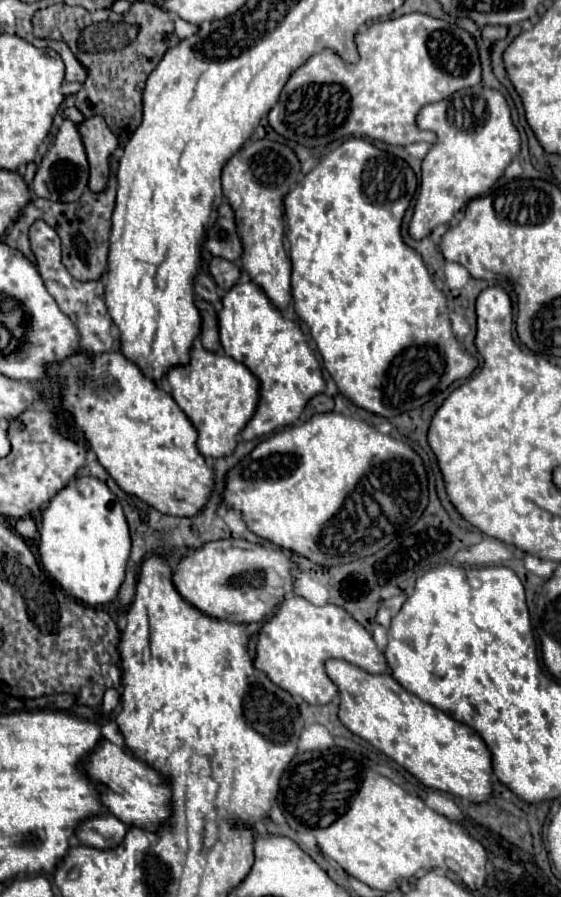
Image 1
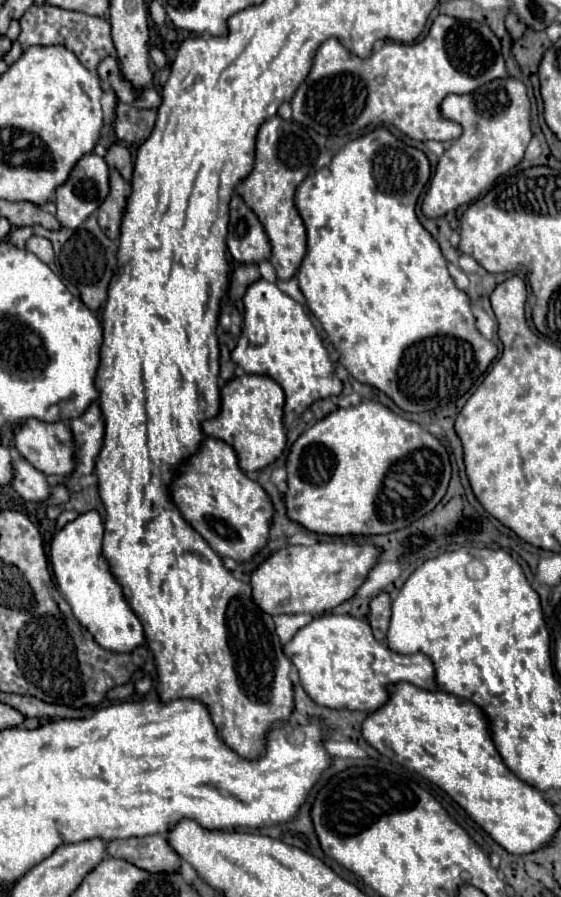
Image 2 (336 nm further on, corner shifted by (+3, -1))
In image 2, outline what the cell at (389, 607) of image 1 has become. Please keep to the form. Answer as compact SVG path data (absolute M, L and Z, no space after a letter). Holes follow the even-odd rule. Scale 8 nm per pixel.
M380 593L370 601L368 621L370 621L374 637L380 643L386 639L386 631L388 631L388 623L390 623L390 605L392 605L392 601L390 601L388 593Z

